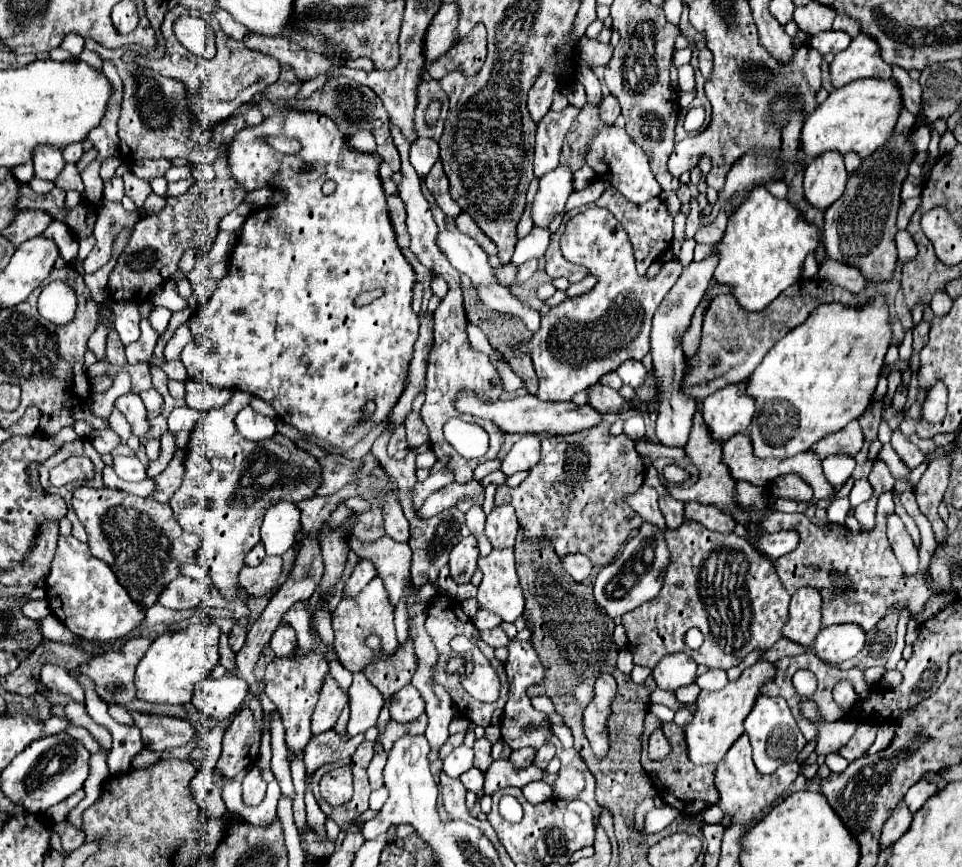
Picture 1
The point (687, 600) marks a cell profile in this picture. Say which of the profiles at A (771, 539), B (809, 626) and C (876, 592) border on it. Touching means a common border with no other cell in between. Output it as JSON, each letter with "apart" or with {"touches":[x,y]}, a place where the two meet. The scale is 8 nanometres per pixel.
{"A":{"touches":[760,552]},"B":{"touches":[787,617]},"C":{"touches":[779,577]}}

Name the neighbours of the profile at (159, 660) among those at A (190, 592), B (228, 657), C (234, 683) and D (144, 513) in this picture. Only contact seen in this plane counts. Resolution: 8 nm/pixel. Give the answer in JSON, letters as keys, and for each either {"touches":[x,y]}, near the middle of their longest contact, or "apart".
{"A":"apart","B":{"touches":[217,646]},"C":{"touches":[193,687]},"D":"apart"}

